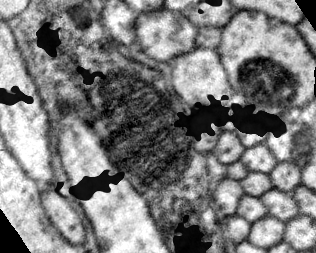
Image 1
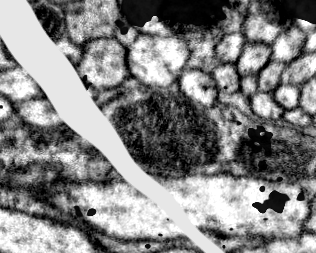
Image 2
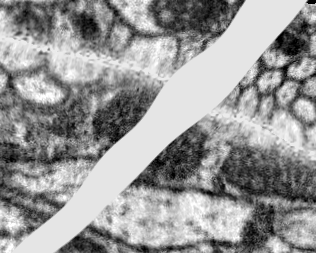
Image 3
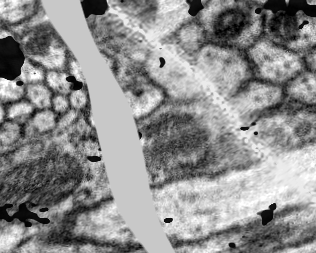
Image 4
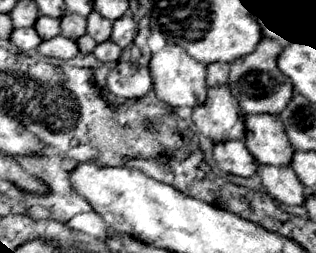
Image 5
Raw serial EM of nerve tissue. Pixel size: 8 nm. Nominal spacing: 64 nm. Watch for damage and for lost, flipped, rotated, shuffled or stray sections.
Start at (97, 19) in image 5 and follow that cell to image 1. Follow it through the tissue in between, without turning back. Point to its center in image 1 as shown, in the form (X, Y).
(258, 157)

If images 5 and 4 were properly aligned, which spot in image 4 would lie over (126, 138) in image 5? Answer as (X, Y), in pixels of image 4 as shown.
(159, 156)

